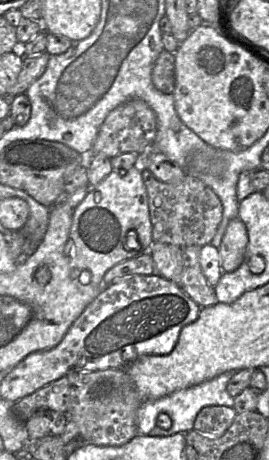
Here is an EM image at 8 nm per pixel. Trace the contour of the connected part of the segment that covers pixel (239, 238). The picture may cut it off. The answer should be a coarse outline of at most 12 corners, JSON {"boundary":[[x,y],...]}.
{"boundary":[[232,219],[218,248],[223,272],[247,261],[246,225]]}

